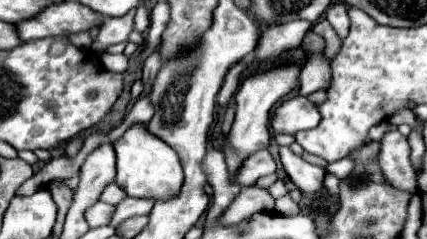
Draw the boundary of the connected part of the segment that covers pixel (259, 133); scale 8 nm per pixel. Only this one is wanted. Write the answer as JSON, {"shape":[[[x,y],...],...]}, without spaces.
{"shape":[[[280,64],[272,70],[248,76],[240,84],[240,88],[236,92],[236,120],[232,124],[228,140],[224,144],[224,154],[226,154],[226,164],[228,164],[230,174],[234,174],[240,168],[240,164],[246,156],[250,156],[252,152],[262,150],[270,144],[270,128],[268,128],[270,112],[278,100],[282,100],[292,90],[300,88],[302,66],[304,64]]]}

